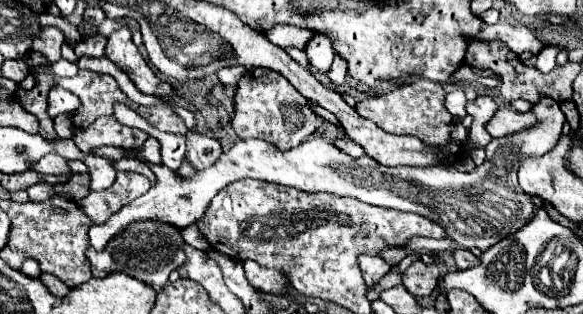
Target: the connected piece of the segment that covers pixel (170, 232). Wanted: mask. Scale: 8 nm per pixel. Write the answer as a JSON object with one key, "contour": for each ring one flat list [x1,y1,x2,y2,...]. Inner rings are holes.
{"contour":[[138,222,126,228,122,234,118,234,114,240,110,240,110,244,102,252,90,248,86,256,90,260,94,278,106,278,114,270,124,270,136,280,142,280,144,284,152,286,154,292,158,294,164,288,170,272,176,270,186,260,182,244,184,240,180,238,178,228,162,222]]}

